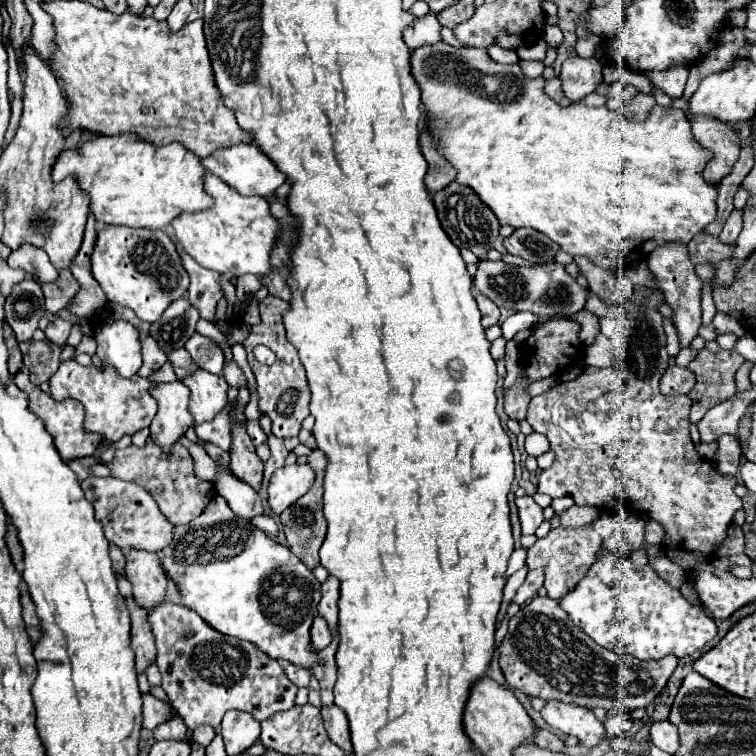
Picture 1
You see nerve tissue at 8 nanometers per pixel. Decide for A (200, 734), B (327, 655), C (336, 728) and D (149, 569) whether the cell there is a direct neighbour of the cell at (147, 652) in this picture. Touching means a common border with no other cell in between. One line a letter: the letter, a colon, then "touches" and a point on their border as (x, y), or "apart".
A: apart
B: apart
C: apart
D: touches (139, 606)

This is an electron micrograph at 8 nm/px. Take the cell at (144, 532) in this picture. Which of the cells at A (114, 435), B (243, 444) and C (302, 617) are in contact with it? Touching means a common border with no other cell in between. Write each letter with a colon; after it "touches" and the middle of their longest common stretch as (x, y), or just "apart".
A: apart
B: apart
C: touches (171, 540)

